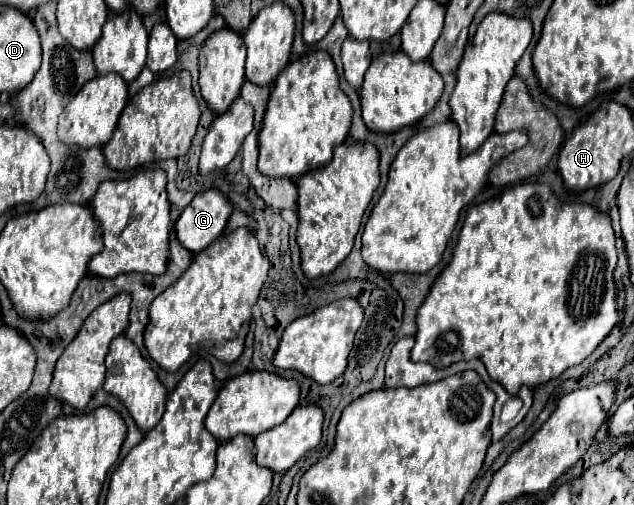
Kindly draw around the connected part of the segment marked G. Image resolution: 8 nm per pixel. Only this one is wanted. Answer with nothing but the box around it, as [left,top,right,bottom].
[174,190,232,254]

